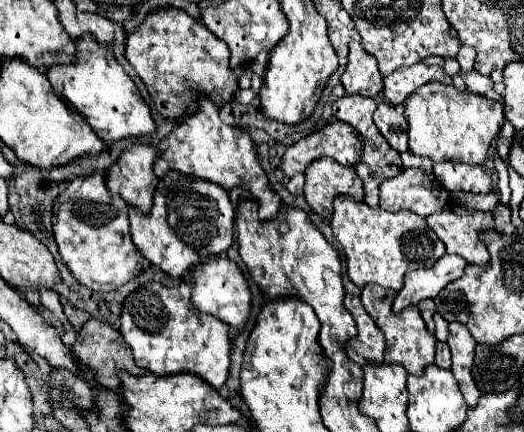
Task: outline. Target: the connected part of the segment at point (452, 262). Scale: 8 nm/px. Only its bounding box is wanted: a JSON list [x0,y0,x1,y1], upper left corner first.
[391,254,467,312]

